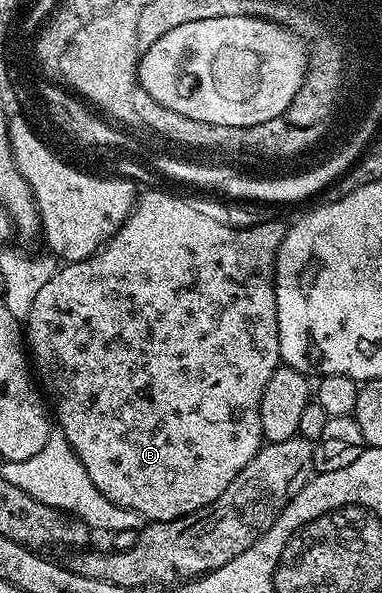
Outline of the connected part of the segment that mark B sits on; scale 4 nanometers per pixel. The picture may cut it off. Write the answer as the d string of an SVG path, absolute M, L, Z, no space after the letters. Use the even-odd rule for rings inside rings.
M142 192L133 207L133 212L129 214L129 218L123 222L119 227L119 231L111 240L106 241L102 248L91 254L87 259L62 264L57 273L51 275L49 282L38 292L35 303L31 306L31 315L27 322L27 349L31 354L32 368L39 378L40 388L43 390L44 396L55 414L56 424L57 421L61 424L58 425L59 432L67 439L67 443L71 443L75 455L79 455L87 475L91 475L91 483L95 483L95 487L99 487L99 491L103 495L107 495L107 499L111 499L111 503L135 511L140 517L145 518L146 522L174 521L180 517L191 515L211 503L215 503L215 499L219 499L219 495L223 495L223 491L227 491L227 487L231 484L231 479L235 479L235 475L239 475L239 471L243 471L243 467L247 467L247 463L251 463L251 459L255 459L255 455L260 451L263 444L261 424L259 423L259 405L263 403L263 391L267 388L267 382L270 381L273 372L282 364L281 352L279 351L279 323L277 322L277 312L275 311L273 276L275 275L275 263L277 262L277 248L283 243L286 228L286 222L268 219L257 226L247 227L246 229L233 229L224 220L219 219L219 221L216 221L215 218L208 217L203 210L196 209L191 202L184 201L183 198L176 197L173 193Z

